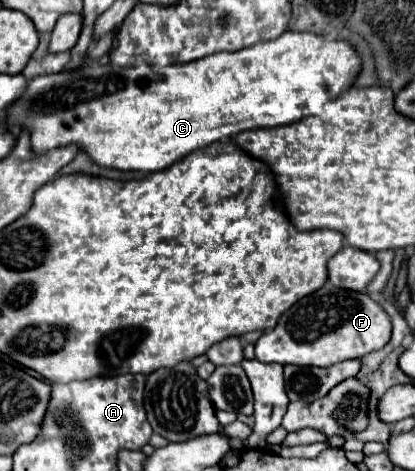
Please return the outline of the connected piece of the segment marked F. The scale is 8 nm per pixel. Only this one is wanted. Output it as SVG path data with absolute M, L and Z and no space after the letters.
M329 283L317 289L315 293L297 301L289 311L279 317L279 323L269 333L265 331L255 343L255 359L263 363L279 365L299 365L299 367L331 367L345 359L361 359L363 355L383 349L391 339L391 321L389 315L369 297L357 291L337 289Z

